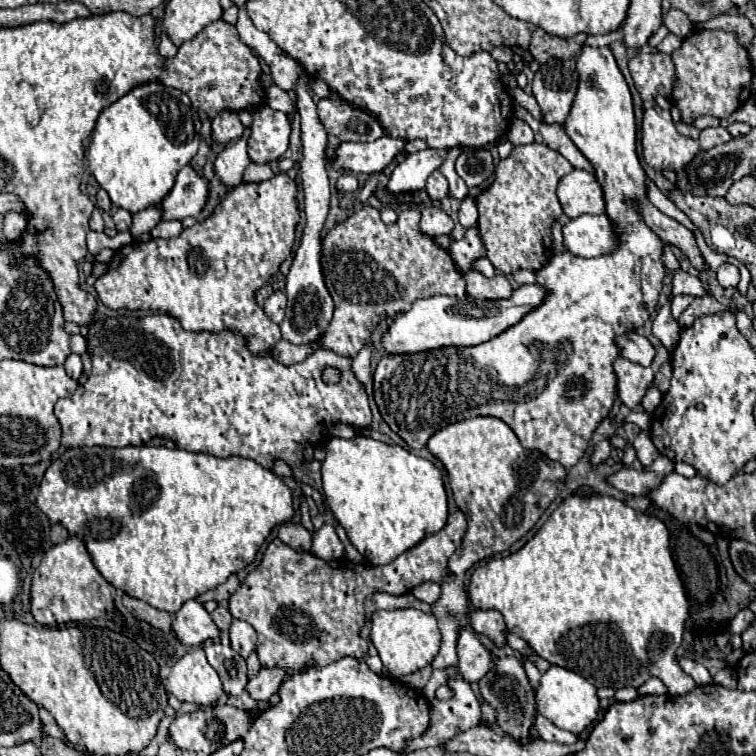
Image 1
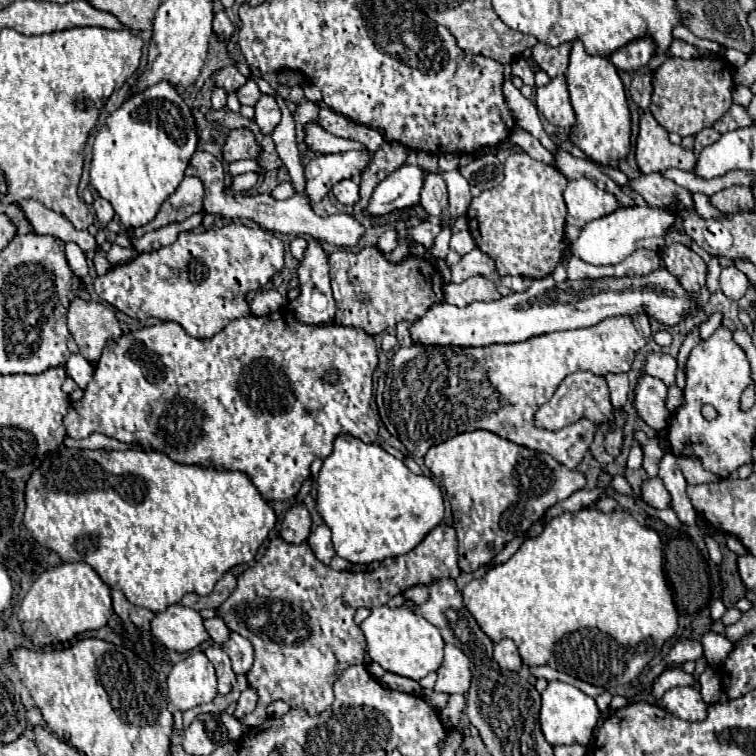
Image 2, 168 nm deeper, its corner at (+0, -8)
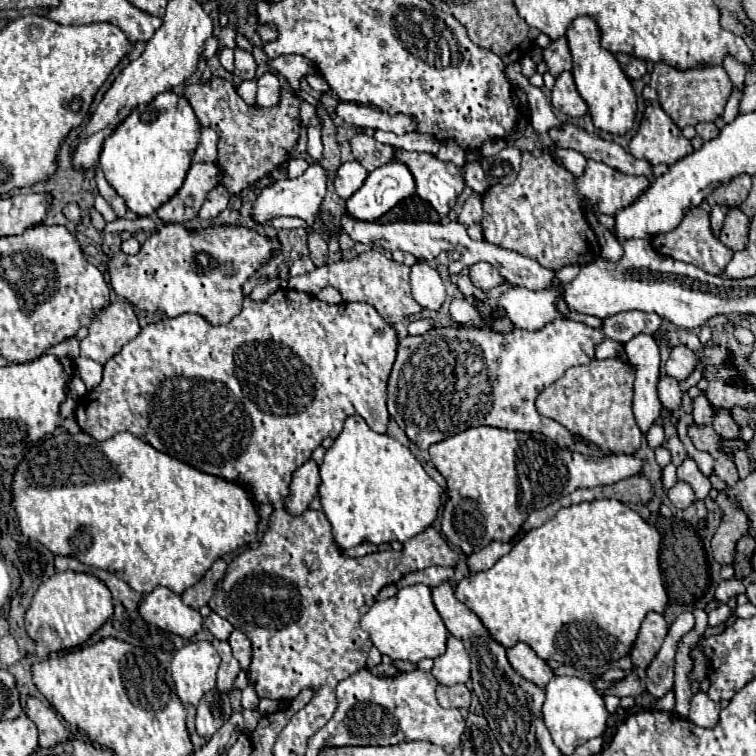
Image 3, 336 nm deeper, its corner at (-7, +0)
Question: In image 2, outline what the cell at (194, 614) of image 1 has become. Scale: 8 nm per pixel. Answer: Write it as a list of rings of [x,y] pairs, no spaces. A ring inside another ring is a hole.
[[[169,605],[165,611],[155,613],[151,633],[167,649],[175,649],[179,653],[195,649],[209,639],[201,615],[183,605]]]

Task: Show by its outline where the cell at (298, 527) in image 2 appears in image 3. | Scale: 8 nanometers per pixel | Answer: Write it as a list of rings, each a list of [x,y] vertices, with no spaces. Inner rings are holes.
[[[308,459],[300,469],[296,469],[290,485],[290,495],[286,497],[286,511],[290,515],[302,515],[312,499],[318,495],[318,485],[320,485],[320,473],[318,465]]]

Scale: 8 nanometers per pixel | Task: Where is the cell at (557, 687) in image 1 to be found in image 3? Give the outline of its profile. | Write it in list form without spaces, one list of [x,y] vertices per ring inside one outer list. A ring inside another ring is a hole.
[[[568,675],[552,677],[548,681],[542,713],[544,713],[544,723],[548,731],[552,733],[554,743],[560,747],[564,755],[570,755],[572,749],[576,749],[576,745],[582,745],[584,741],[592,737],[600,737],[606,729],[606,719],[608,719],[604,699],[596,691],[596,687],[582,677],[568,677]]]

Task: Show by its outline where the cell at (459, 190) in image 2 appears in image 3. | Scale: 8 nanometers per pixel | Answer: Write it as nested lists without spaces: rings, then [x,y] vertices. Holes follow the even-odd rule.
[[[444,141],[436,157],[438,157],[440,161],[454,163],[456,167],[462,167],[462,165],[466,163],[466,159],[464,159],[464,149],[460,149],[454,141]]]

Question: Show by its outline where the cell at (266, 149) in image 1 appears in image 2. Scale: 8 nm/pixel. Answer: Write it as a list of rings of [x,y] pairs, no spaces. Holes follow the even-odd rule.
[[[261,93],[259,101],[255,103],[255,121],[263,133],[273,133],[273,129],[281,121],[281,111],[275,97]]]

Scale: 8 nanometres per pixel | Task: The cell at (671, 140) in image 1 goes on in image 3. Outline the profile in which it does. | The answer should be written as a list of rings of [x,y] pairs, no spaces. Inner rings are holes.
[[[648,103],[636,137],[630,141],[630,153],[652,165],[674,165],[694,151],[680,127],[662,111],[658,103]]]

